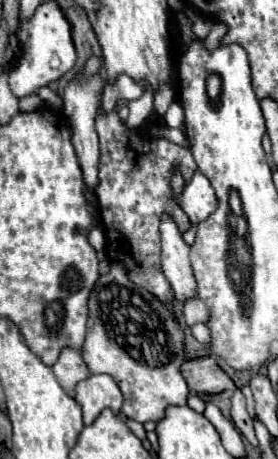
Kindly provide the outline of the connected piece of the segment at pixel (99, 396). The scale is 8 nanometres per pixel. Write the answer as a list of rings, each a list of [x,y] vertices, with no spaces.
[[[89,375],[89,379],[79,381],[75,387],[75,399],[83,407],[85,425],[89,425],[105,407],[119,413],[123,401],[115,379],[109,375]]]

